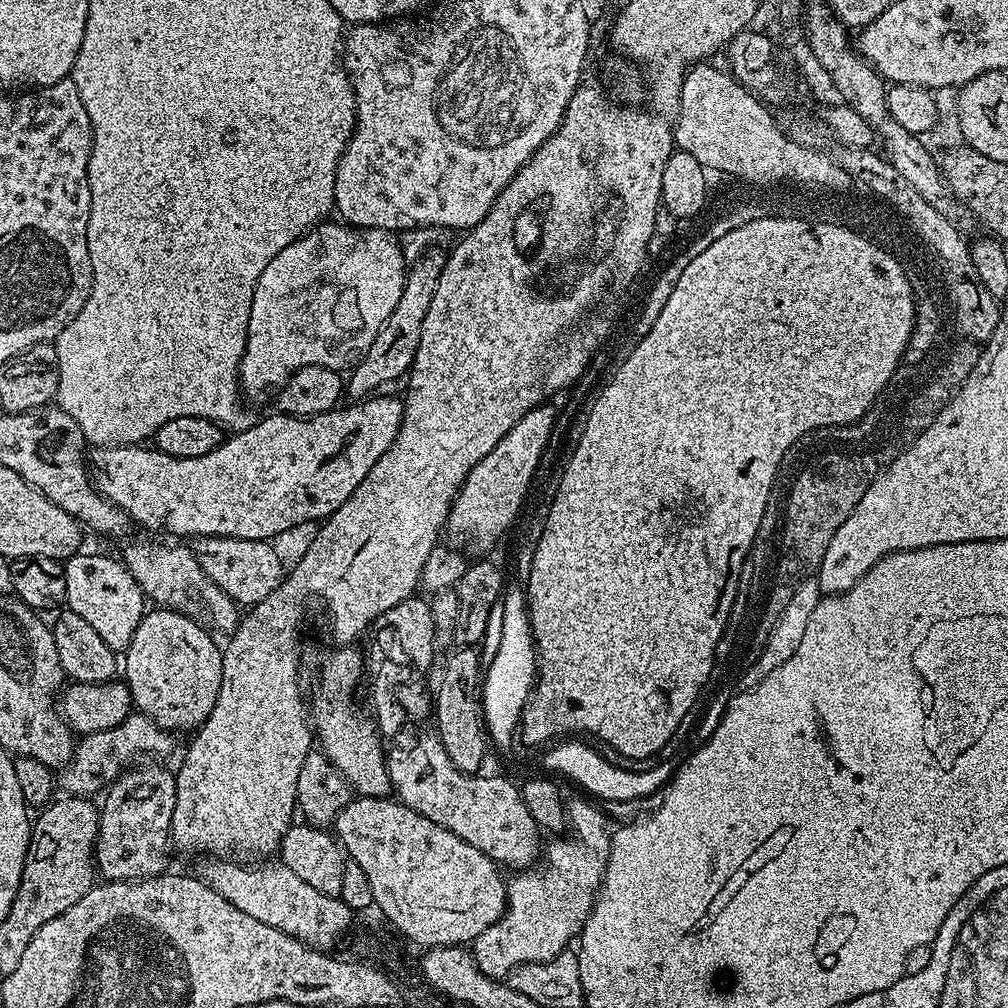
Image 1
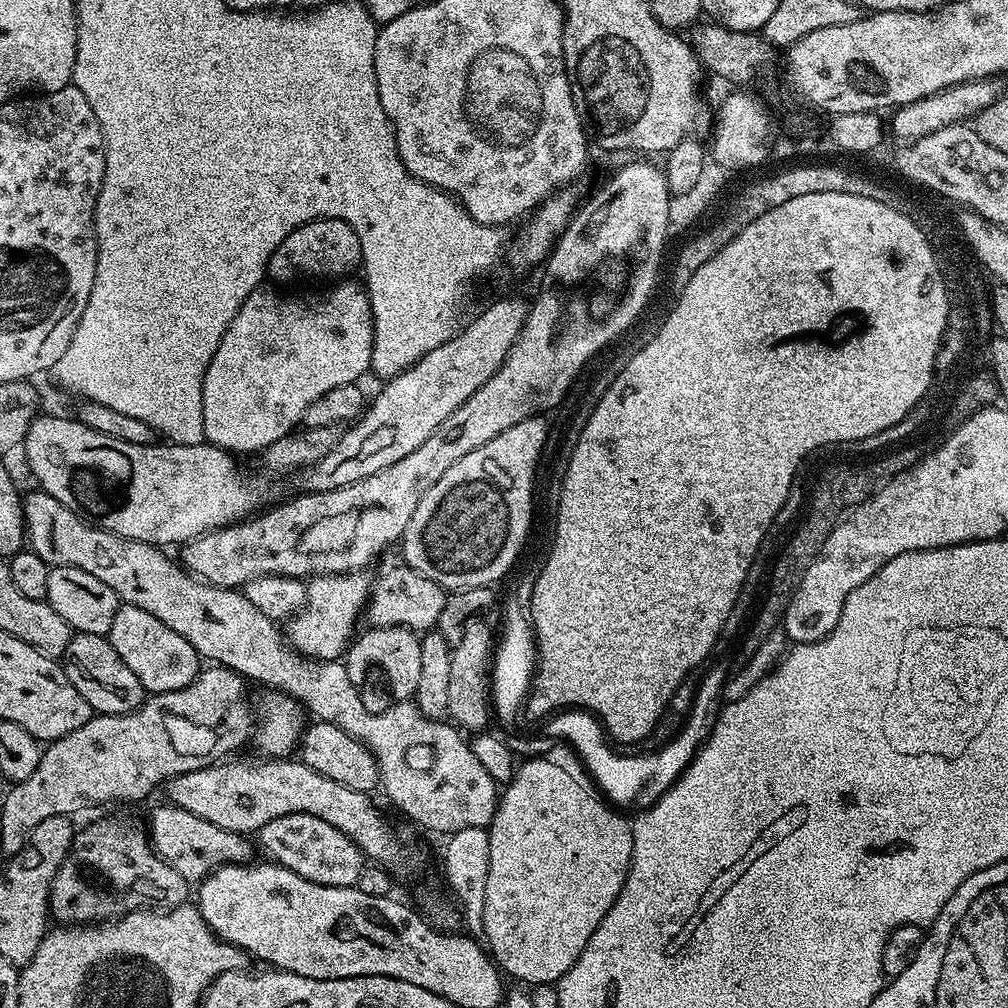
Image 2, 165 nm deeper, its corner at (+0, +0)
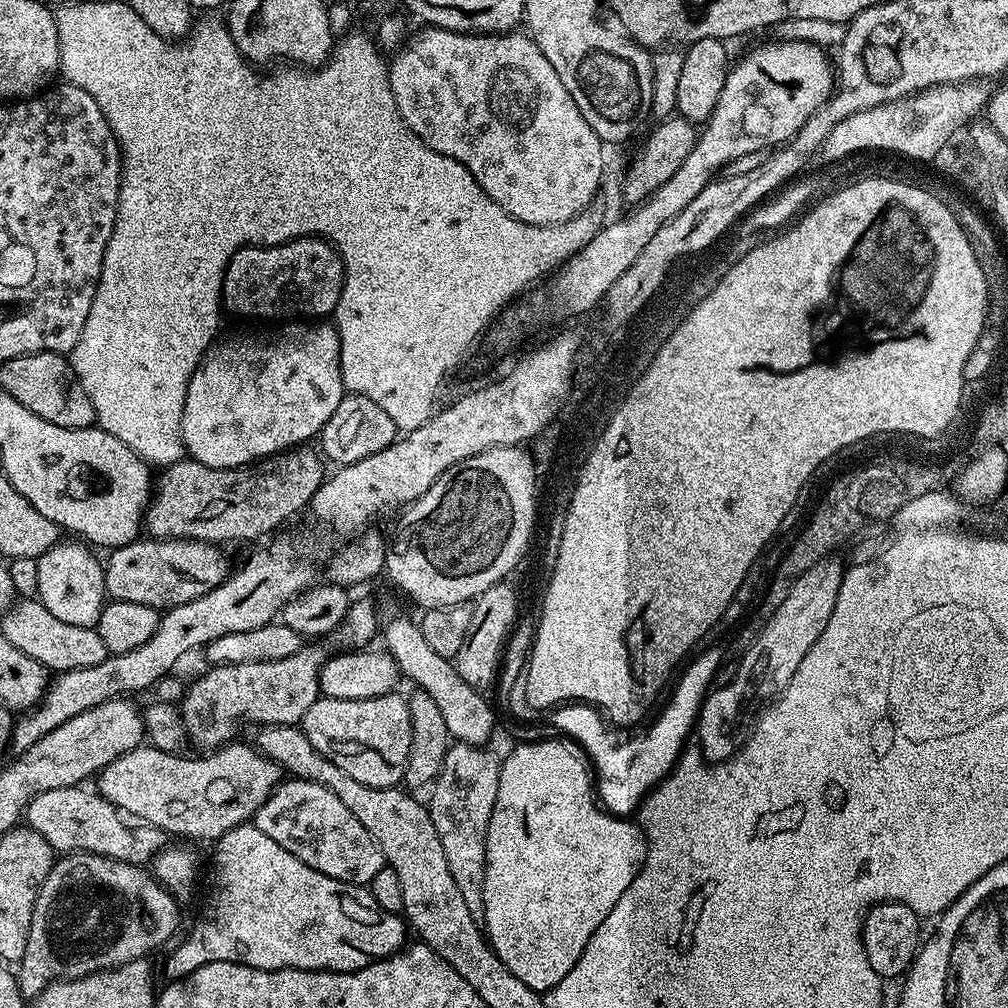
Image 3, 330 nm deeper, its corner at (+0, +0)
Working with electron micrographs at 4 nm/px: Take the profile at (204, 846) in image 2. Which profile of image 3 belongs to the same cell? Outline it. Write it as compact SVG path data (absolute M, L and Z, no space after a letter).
M84 786L46 790L28 804L27 827L34 829L46 842L50 842L53 853L93 852L106 858L121 860L127 864L147 865L166 844L166 833L153 824L132 822L123 824L120 809L114 807L99 791L87 792Z

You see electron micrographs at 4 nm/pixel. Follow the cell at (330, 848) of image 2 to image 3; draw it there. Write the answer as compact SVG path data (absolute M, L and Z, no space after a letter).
M288 778L277 784L270 798L266 798L266 802L262 802L262 806L256 811L254 823L258 830L262 830L262 834L274 838L274 842L278 842L282 850L290 850L290 854L306 862L306 866L347 884L367 886L374 874L386 867L382 850L374 842L366 826L362 826L362 822L358 822L358 818L354 818L354 814L346 810L346 802L341 802L338 794L326 790L326 786L318 786L309 780Z

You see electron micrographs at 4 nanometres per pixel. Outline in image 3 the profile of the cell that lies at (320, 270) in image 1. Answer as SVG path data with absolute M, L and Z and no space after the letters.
M292 322L287 326L280 326L277 332L272 332L263 340L256 336L253 340L247 340L240 336L237 340L224 340L213 343L212 347L204 353L204 359L200 361L200 367L194 370L190 378L190 386L186 390L186 402L182 414L182 438L184 439L185 453L191 459L202 462L206 466L215 468L241 468L243 464L250 464L257 460L263 460L265 456L272 456L276 452L283 452L290 448L303 445L308 439L319 437L320 432L330 422L330 414L338 410L338 402L346 394L342 382L342 370L340 369L340 338L335 327L328 322Z

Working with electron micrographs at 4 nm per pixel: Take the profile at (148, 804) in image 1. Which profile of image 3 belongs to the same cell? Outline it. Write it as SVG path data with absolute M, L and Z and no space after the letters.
M70 852L61 855L55 861L46 878L42 882L38 898L34 902L34 914L30 918L30 938L26 938L26 954L18 961L18 979L20 981L20 992L25 998L34 998L42 990L46 990L48 984L55 984L57 980L80 980L83 976L89 976L95 972L106 972L110 968L121 968L132 960L143 960L155 948L160 948L176 932L180 924L180 908L176 905L177 897L169 892L163 884L157 882L141 865L127 864L114 858L106 858L102 854L93 852Z

